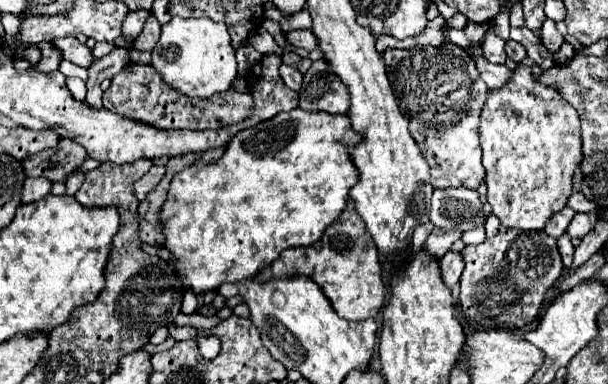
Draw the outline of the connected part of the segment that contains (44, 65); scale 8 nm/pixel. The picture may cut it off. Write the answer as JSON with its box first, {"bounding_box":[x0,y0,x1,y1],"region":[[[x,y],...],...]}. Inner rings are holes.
{"bounding_box":[32,41,62,73],"region":[[[44,41],[44,43],[40,43],[38,47],[40,47],[40,51],[42,51],[42,59],[40,59],[36,65],[32,65],[32,67],[38,69],[38,71],[44,71],[44,73],[56,71],[58,65],[60,65],[60,61],[62,61],[60,49],[58,49],[52,41]]]}

